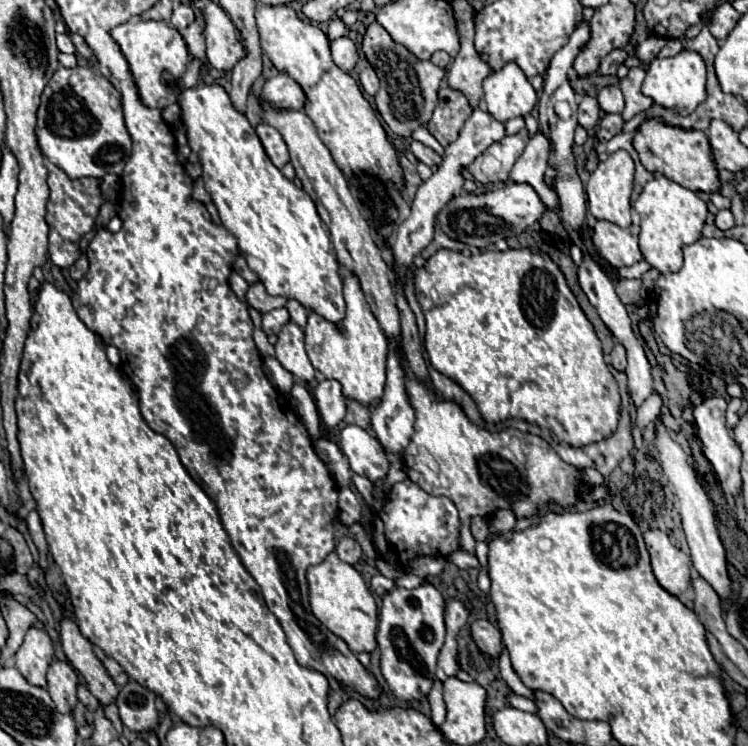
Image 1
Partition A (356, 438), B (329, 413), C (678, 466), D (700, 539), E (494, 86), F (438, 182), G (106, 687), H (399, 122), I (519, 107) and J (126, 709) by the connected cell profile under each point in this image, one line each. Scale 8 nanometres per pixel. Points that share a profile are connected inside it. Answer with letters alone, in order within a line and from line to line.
A
B
C D
E I
F
G
H
J

